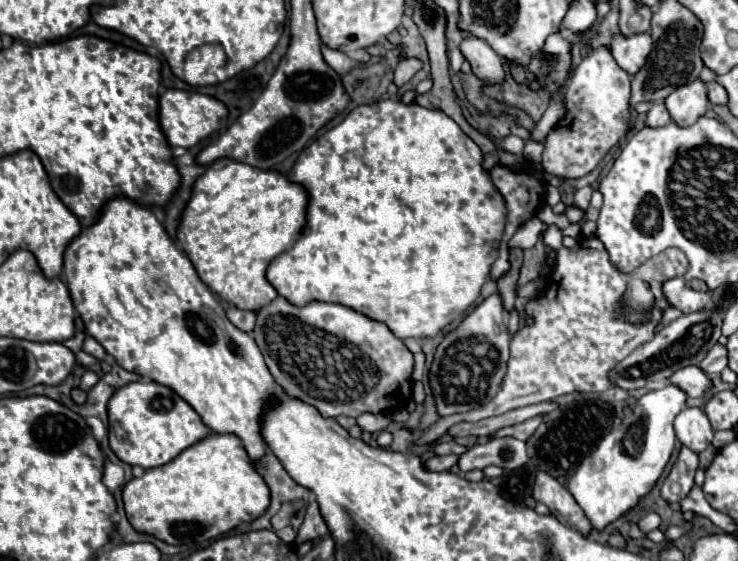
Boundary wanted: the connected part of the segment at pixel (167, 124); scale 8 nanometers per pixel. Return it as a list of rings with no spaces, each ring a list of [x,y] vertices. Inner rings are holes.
[[[166,90],[158,100],[158,116],[162,132],[172,148],[192,148],[200,140],[208,138],[212,132],[226,126],[228,110],[218,100],[198,94],[198,92],[184,92],[184,90]]]

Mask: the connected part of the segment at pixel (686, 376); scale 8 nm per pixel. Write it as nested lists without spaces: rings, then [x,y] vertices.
[[[698,366],[680,368],[680,372],[674,372],[668,378],[668,382],[678,386],[682,392],[686,392],[692,398],[694,396],[702,396],[710,388],[710,378]]]

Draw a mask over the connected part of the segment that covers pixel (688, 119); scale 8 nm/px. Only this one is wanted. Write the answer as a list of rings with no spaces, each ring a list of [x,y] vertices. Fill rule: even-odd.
[[[696,80],[692,84],[684,84],[676,88],[666,98],[666,110],[678,126],[692,126],[700,116],[710,110],[710,102],[706,96],[706,84]]]

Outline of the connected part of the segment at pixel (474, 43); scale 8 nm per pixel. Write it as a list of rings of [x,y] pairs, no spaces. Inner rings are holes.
[[[464,38],[464,42],[460,44],[460,50],[464,58],[470,62],[472,72],[478,80],[482,80],[484,84],[504,82],[506,74],[502,68],[502,60],[496,56],[492,48],[488,48],[488,44],[484,44],[484,40]]]

